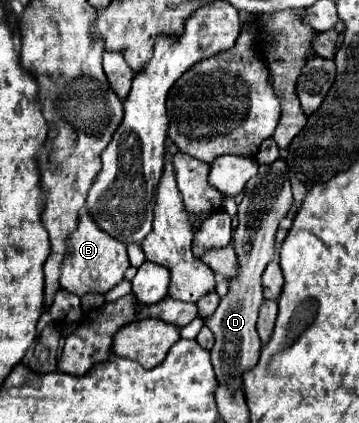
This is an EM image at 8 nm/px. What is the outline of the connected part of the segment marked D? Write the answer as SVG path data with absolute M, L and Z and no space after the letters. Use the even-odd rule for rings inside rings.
M278 159L272 165L260 165L258 175L246 183L244 199L238 205L238 227L232 239L232 247L238 259L238 275L228 279L228 293L220 299L216 311L208 319L204 319L204 323L216 337L216 343L210 351L216 379L220 383L226 383L230 389L242 389L242 373L252 369L260 357L262 343L256 333L258 309L264 303L260 277L266 269L266 263L272 259L278 223L286 217L290 205L292 191L286 175L286 163Z

